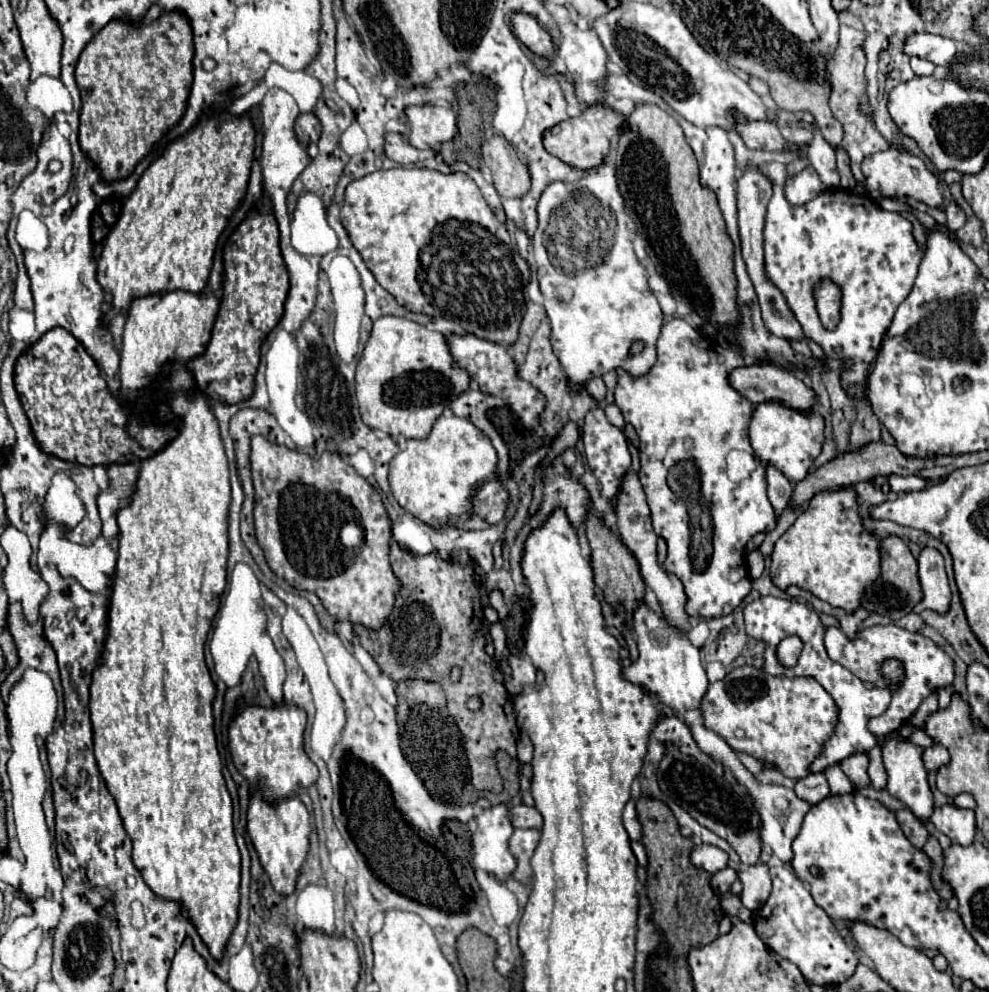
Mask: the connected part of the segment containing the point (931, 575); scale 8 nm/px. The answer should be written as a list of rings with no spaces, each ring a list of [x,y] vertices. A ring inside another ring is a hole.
[[[923,547],[917,561],[923,599],[913,608],[913,612],[920,614],[923,609],[931,609],[941,615],[947,613],[951,605],[951,589],[943,555],[933,547]]]

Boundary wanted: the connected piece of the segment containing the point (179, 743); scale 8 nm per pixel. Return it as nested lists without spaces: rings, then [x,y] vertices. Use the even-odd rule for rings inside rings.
[[[169,291],[169,293],[155,293],[155,295],[145,295],[145,297],[135,297],[129,305],[127,311],[127,323],[125,323],[125,333],[123,333],[123,347],[121,347],[121,367],[119,367],[119,377],[121,377],[121,393],[125,403],[135,401],[151,383],[153,377],[161,373],[163,365],[167,359],[173,359],[173,371],[163,383],[163,391],[157,393],[157,399],[169,399],[173,411],[181,419],[179,435],[159,453],[153,457],[141,461],[141,471],[137,479],[137,491],[131,499],[131,505],[121,509],[117,515],[119,523],[119,551],[117,551],[117,569],[115,569],[115,581],[109,597],[109,615],[107,615],[107,637],[105,645],[101,651],[101,663],[93,671],[93,681],[91,681],[91,721],[93,721],[93,739],[95,739],[95,757],[99,765],[99,773],[109,789],[109,793],[115,797],[119,815],[123,819],[123,827],[127,835],[133,841],[133,863],[143,875],[145,883],[163,899],[173,899],[183,905],[183,915],[189,917],[195,925],[203,941],[207,943],[211,955],[215,959],[221,959],[223,949],[227,945],[227,939],[231,931],[237,925],[237,909],[239,909],[239,883],[241,883],[241,853],[235,843],[235,833],[233,833],[233,803],[231,795],[225,787],[223,771],[221,771],[221,757],[217,751],[217,741],[215,741],[215,719],[213,719],[213,699],[215,699],[215,683],[209,675],[207,663],[205,663],[205,641],[207,633],[211,629],[211,621],[219,609],[219,599],[225,591],[227,585],[227,557],[229,557],[229,503],[231,503],[231,485],[229,485],[229,469],[227,469],[227,457],[223,451],[223,441],[219,435],[217,419],[213,417],[209,409],[209,401],[201,393],[193,393],[195,383],[191,373],[187,371],[187,361],[201,355],[205,349],[205,343],[211,337],[211,329],[217,317],[219,309],[219,299],[211,291],[203,293],[191,293],[191,291]]]

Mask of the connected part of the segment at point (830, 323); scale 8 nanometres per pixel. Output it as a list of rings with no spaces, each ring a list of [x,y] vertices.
[[[821,279],[813,291],[819,319],[825,329],[835,329],[841,319],[841,291],[831,279]]]

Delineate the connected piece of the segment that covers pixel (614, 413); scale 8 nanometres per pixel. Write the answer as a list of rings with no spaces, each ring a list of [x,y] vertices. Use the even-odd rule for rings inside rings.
[[[611,403],[611,405],[607,405],[607,409],[605,409],[605,415],[607,415],[607,419],[609,419],[609,423],[611,425],[615,425],[617,429],[625,429],[625,421],[623,421],[623,415],[621,415],[621,411]]]

